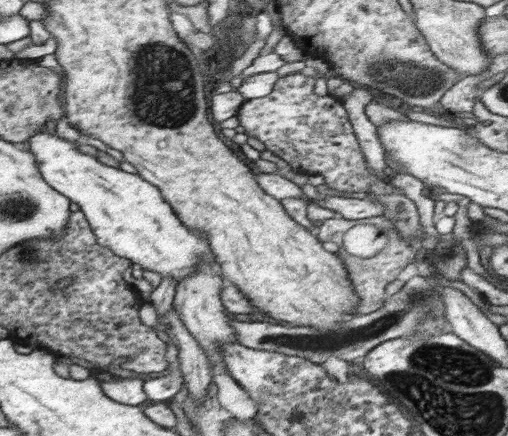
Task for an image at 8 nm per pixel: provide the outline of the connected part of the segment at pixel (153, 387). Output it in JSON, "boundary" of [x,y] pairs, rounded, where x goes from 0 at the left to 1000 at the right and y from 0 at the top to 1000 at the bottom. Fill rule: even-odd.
{"boundary":[[[339,780],[331,791],[335,791],[335,798],[331,798],[327,817],[337,833],[337,842],[331,844],[331,860],[307,865],[307,869],[295,867],[281,883],[281,897],[295,922],[323,920],[331,924],[364,881],[358,851],[352,844],[350,798],[346,798],[346,789]]]}

